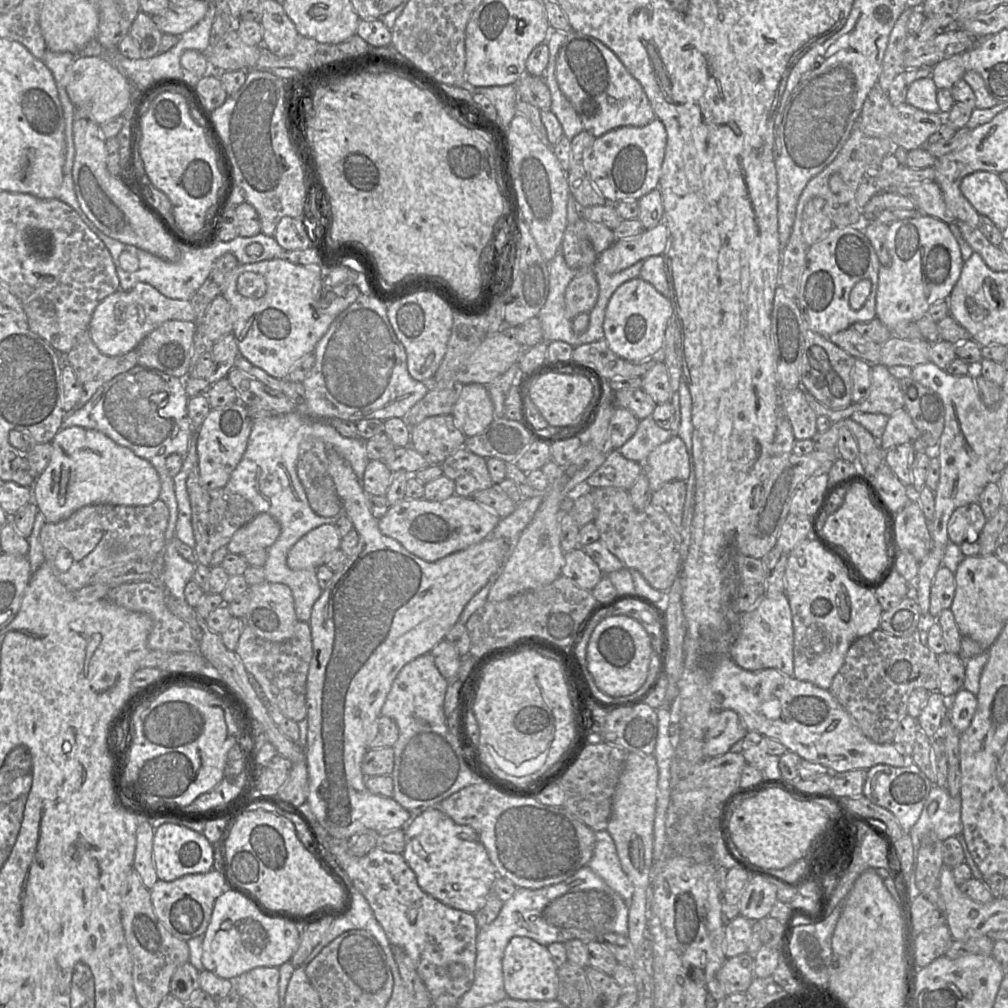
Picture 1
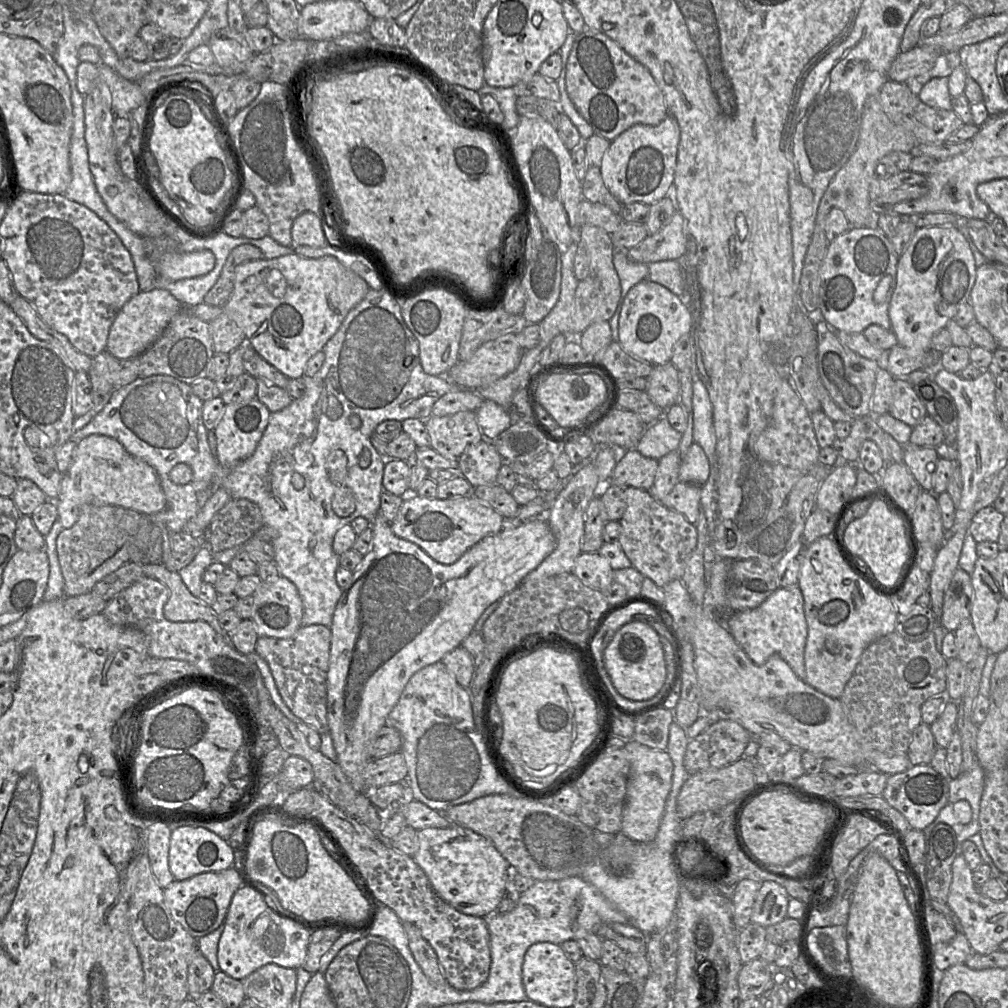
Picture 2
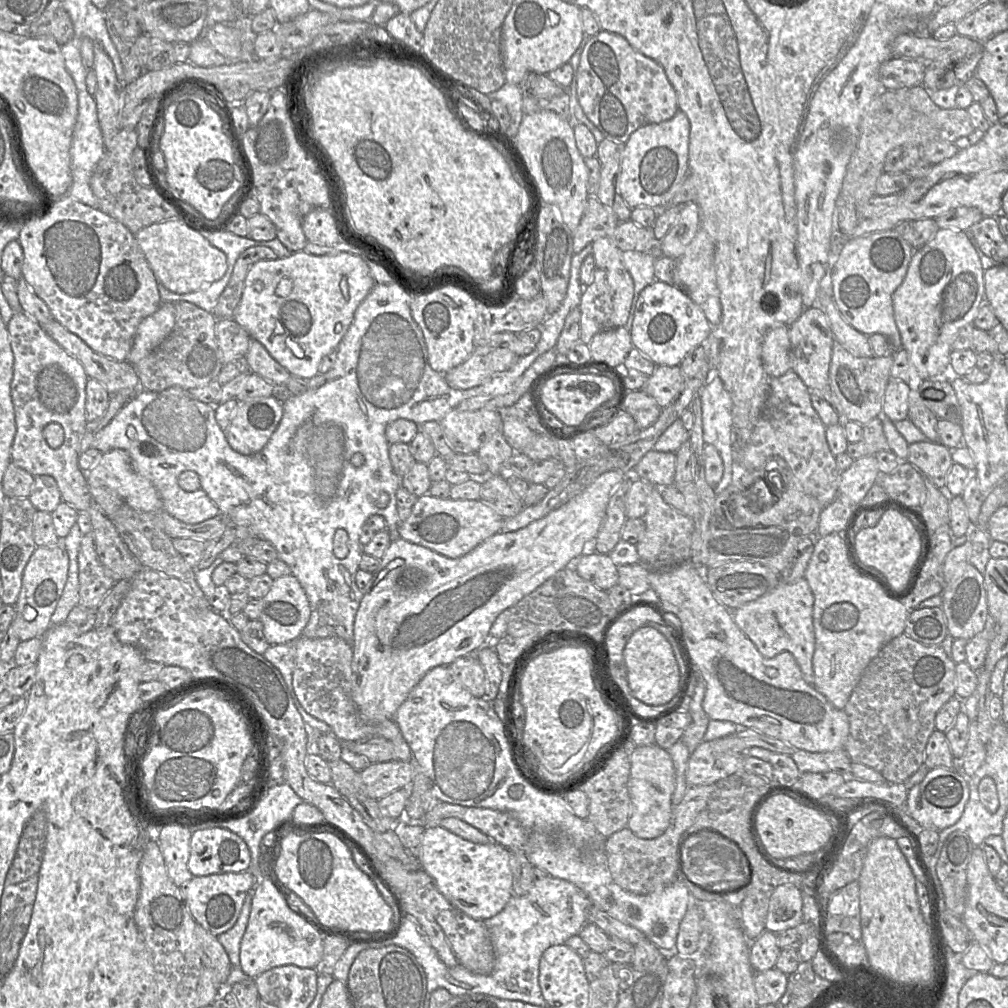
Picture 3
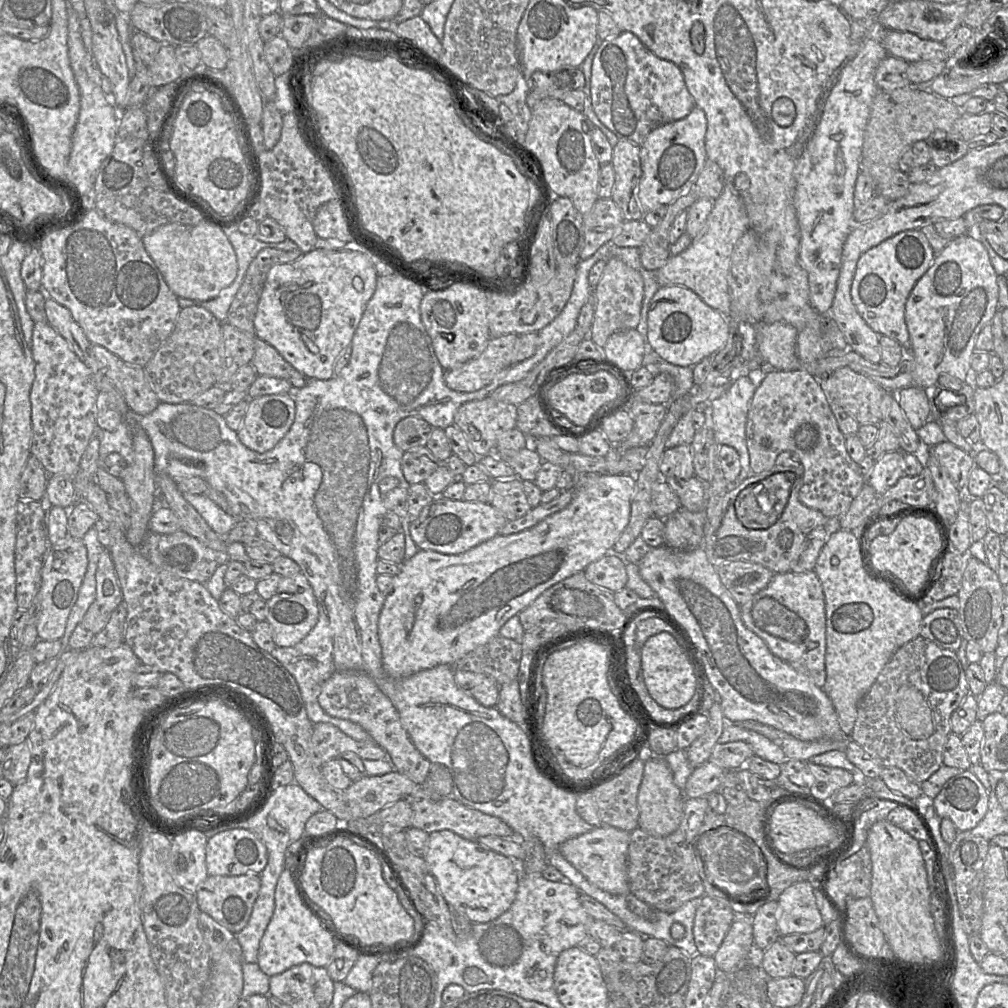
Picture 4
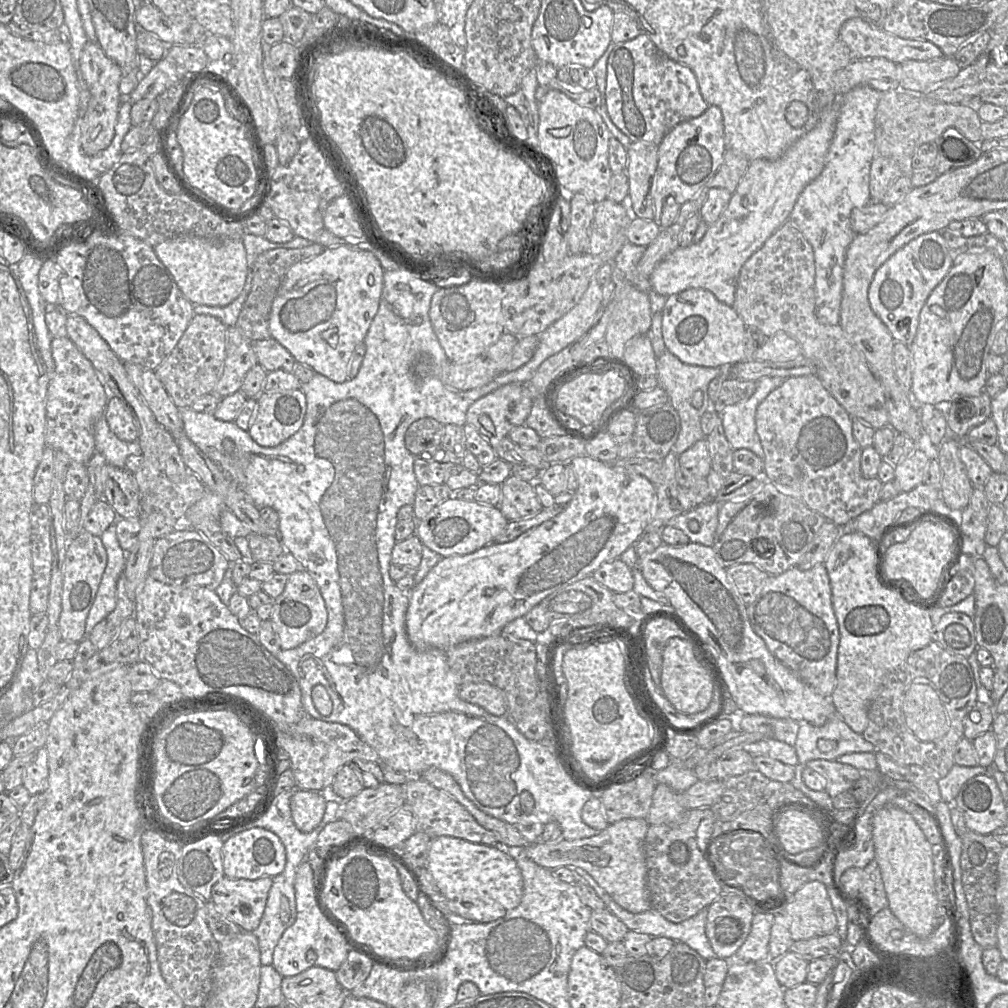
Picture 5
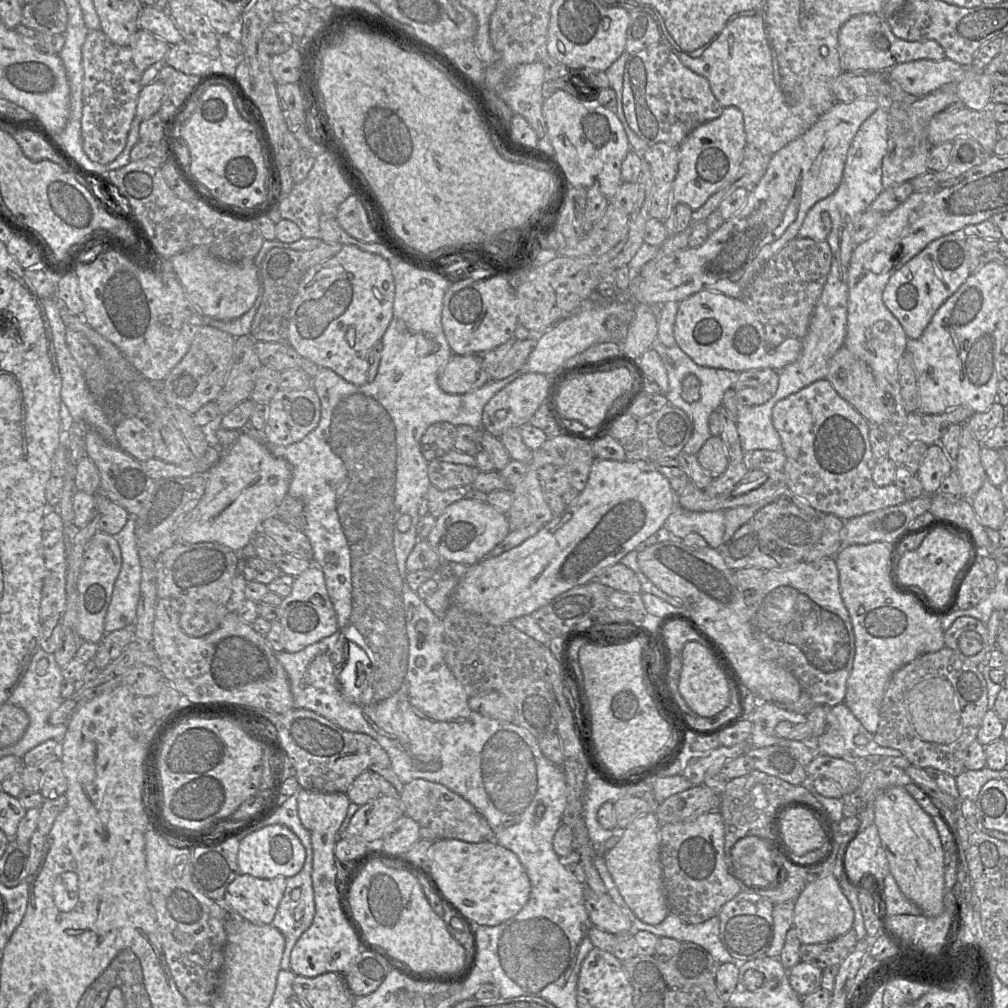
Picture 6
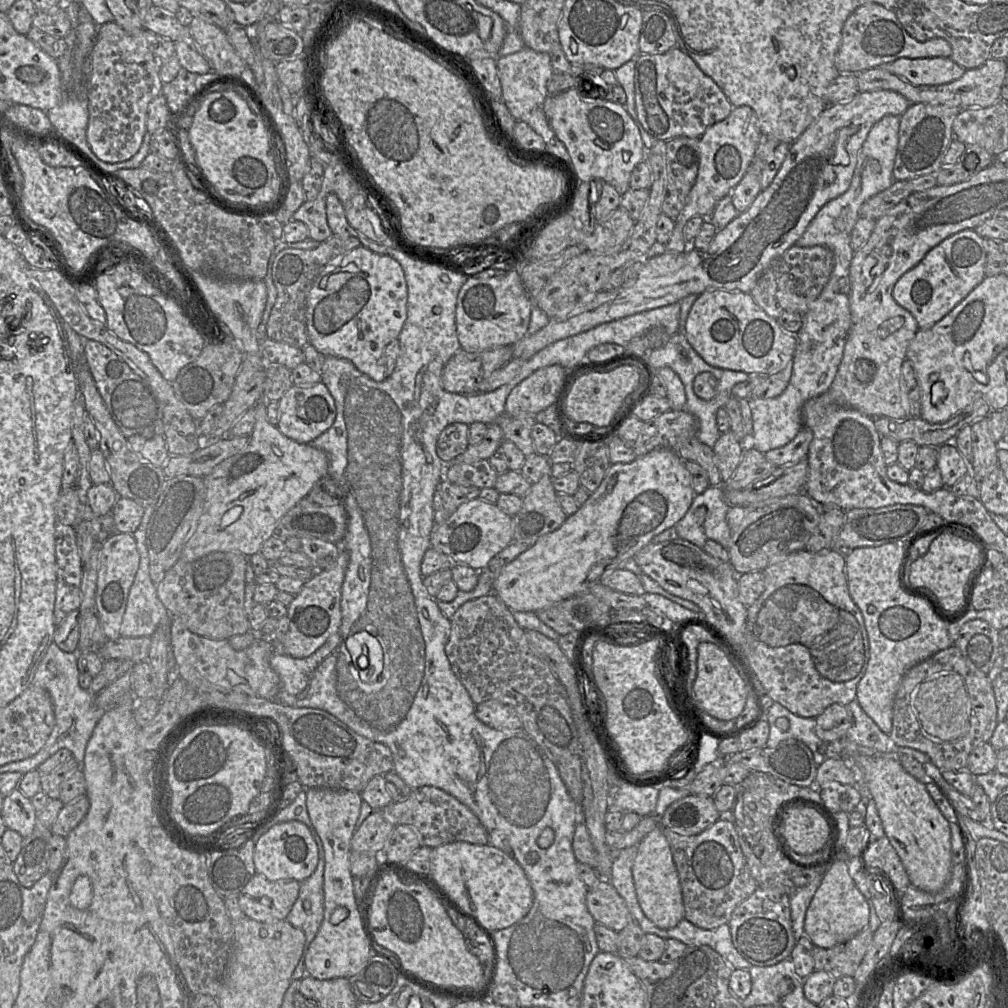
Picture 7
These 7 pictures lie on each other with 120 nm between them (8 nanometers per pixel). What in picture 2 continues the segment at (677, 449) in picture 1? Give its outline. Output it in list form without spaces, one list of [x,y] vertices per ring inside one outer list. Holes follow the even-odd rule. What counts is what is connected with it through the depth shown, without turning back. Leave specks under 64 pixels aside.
[[[693,443],[681,459],[679,481],[701,487],[707,482],[709,476],[709,459],[704,450]]]

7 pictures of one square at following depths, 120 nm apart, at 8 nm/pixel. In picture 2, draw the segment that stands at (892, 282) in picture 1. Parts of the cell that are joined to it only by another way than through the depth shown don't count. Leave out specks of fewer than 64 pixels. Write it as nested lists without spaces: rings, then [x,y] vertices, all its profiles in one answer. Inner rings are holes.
[[[956,226],[920,227],[911,238],[905,251],[899,256],[896,285],[889,302],[888,315],[891,330],[898,344],[908,349],[911,355],[926,355],[931,349],[935,333],[958,313],[961,306],[969,303],[971,290],[976,280],[976,264],[969,245]]]

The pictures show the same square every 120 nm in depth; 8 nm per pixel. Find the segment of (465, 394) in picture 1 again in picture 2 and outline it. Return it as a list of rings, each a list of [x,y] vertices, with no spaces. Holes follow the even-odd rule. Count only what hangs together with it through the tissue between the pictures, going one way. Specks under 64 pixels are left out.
[[[484,399],[475,413],[483,439],[493,440],[513,423],[507,408],[489,399]]]

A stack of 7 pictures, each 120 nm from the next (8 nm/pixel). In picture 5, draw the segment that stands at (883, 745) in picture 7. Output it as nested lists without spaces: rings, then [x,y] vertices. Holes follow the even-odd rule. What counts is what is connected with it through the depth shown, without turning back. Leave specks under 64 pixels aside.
[[[837,714],[821,726],[798,721],[800,728],[794,748],[799,764],[810,760],[837,760],[850,753],[876,753],[874,745],[855,733]]]

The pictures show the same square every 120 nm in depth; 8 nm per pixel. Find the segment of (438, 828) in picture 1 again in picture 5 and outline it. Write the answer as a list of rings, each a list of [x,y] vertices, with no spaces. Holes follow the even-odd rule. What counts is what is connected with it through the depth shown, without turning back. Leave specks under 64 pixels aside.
[[[439,836],[432,838],[426,869],[442,894],[453,904],[453,912],[465,920],[488,923],[517,907],[523,895],[523,878],[517,862],[493,846]]]

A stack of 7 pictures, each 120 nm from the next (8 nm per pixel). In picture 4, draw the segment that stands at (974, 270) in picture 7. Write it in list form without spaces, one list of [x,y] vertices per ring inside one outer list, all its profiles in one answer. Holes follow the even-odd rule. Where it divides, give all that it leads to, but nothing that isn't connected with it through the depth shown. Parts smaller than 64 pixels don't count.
[[[920,230],[900,232],[861,255],[857,262],[851,285],[851,298],[858,313],[879,336],[887,336],[898,342],[906,351],[911,348],[909,331],[905,321],[905,304],[918,280],[931,267],[936,253]]]

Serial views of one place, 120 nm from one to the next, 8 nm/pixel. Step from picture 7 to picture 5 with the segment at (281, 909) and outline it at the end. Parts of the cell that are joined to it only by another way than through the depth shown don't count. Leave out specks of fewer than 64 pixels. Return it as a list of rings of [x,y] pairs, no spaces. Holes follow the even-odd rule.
[[[224,876],[212,887],[210,901],[242,931],[253,932],[260,924],[272,884],[273,877],[248,880]]]

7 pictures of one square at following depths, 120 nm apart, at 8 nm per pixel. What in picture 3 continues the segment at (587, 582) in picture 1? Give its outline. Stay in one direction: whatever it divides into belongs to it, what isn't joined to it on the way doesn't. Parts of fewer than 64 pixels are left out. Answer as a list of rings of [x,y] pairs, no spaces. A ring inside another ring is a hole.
[[[609,554],[581,555],[573,564],[578,575],[601,590],[618,584],[618,570]]]

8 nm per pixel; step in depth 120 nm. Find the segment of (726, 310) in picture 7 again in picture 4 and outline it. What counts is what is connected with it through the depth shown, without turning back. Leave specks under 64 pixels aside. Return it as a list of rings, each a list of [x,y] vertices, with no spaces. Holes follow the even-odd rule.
[[[660,286],[651,299],[647,313],[646,341],[665,361],[693,367],[701,360],[722,349],[735,329],[716,310],[709,307],[685,286]],[[785,322],[754,325],[758,350],[764,363],[776,371],[802,368],[796,354],[797,329]]]

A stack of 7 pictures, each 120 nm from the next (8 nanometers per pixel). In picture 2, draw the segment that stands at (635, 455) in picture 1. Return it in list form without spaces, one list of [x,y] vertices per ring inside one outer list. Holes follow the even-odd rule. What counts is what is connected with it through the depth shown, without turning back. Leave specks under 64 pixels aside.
[[[663,415],[647,425],[635,449],[643,456],[660,459],[679,448],[682,433],[676,431]]]

